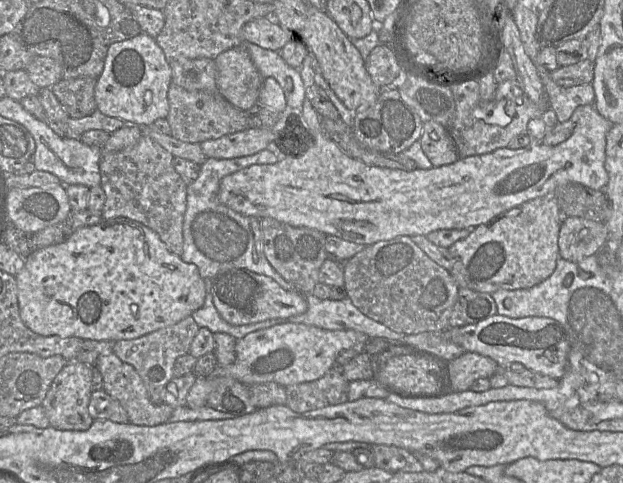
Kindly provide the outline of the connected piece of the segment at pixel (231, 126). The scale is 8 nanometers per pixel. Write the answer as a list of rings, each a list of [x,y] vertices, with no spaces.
[[[171,82],[168,89],[167,121],[171,136],[188,143],[202,143],[248,128],[244,111],[228,102],[219,91],[188,91]]]

